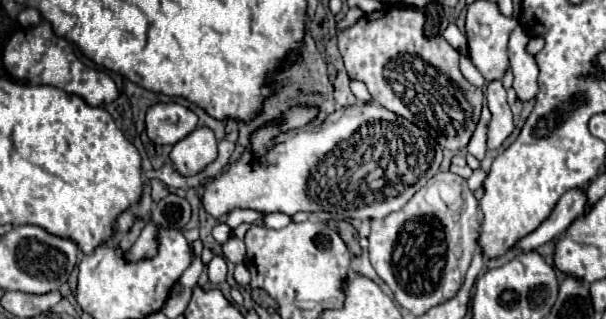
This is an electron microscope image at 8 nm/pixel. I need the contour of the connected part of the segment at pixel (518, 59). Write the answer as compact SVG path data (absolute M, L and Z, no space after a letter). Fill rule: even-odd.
M517 26L509 38L509 56L511 56L511 70L515 74L513 80L513 88L517 92L517 98L521 102L535 98L535 94L539 92L539 66L535 62L535 56L527 52L527 44L529 44L529 34L523 30L523 26Z

